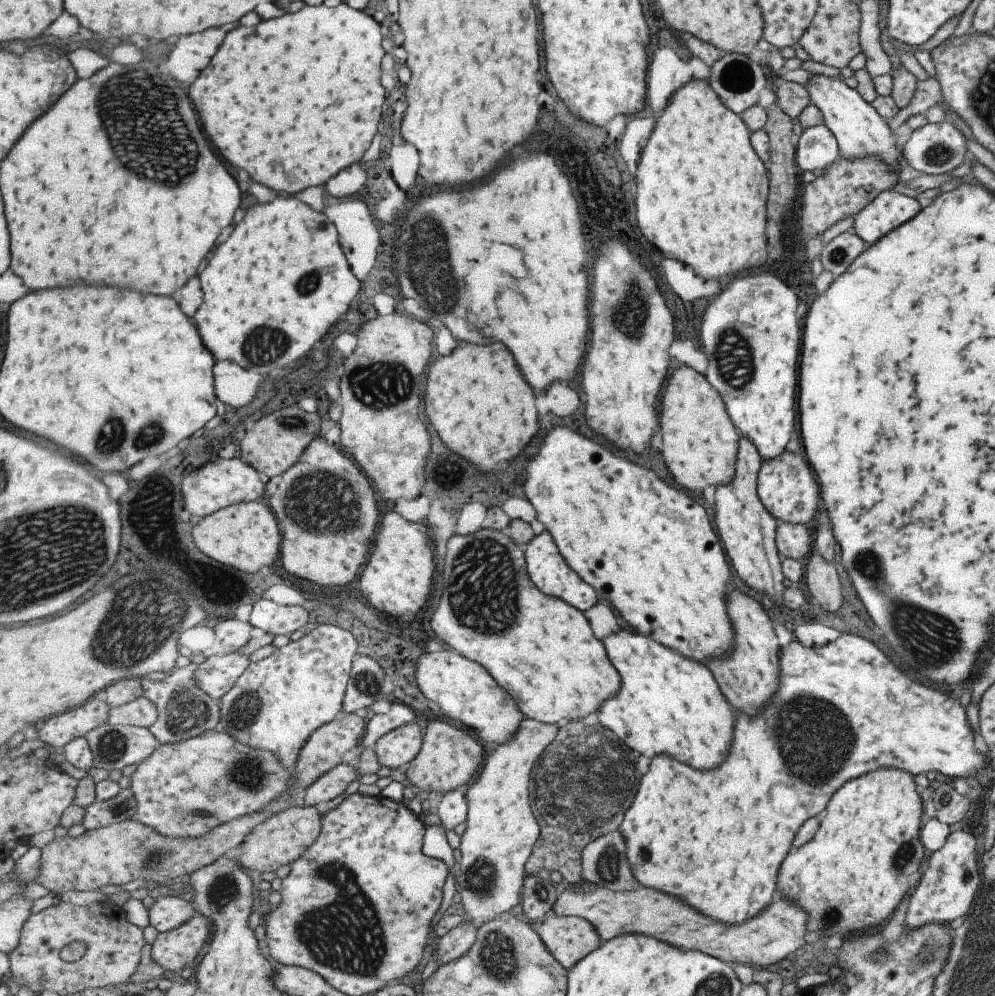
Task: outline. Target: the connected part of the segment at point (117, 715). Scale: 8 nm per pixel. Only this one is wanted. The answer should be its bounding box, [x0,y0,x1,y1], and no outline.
[108,698,158,728]

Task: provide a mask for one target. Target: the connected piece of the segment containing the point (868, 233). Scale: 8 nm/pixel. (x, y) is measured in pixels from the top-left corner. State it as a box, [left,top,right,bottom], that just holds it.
[853,190,920,245]

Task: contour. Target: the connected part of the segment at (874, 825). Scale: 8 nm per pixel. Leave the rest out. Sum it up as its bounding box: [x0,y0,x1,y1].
[778,768,926,943]

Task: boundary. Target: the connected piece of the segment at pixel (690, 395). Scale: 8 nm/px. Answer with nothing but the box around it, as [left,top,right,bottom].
[661,368,740,493]

